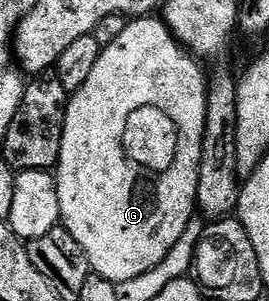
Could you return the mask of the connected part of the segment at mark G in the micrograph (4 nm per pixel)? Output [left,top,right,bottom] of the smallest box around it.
[56,17,208,283]

